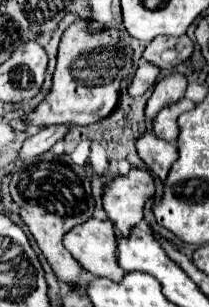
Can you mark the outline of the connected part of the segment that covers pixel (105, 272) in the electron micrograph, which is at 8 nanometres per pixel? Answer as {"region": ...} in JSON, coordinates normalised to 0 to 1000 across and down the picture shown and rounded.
{"region":[[[435,707],[407,726],[359,733],[301,772],[301,792],[359,850],[455,902],[579,915],[598,896],[598,883],[560,863],[550,746],[522,713],[483,720]]]}

